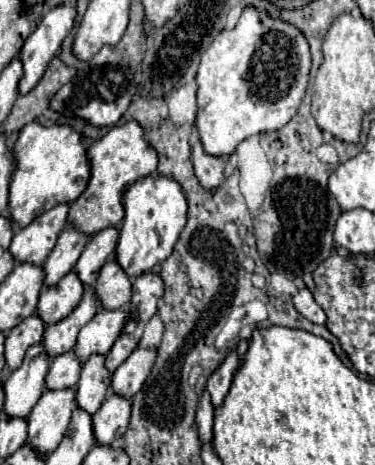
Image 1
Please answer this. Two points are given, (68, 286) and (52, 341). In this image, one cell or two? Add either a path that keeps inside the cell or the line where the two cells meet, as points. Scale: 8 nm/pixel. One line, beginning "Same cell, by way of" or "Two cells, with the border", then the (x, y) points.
Two cells, with the border (46, 326), (57, 324), (58, 321), (69, 316), (77, 308), (84, 294), (84, 287)

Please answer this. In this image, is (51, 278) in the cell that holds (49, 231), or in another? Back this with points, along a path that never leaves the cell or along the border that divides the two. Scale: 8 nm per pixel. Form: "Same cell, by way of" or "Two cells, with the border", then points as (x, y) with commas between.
Two cells, with the border (42, 266), (47, 256), (53, 251), (61, 232), (68, 225)

